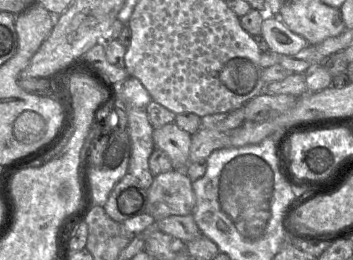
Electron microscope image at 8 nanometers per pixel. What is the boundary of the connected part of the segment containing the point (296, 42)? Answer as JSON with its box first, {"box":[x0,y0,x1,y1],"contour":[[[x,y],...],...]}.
{"box":[261,16,309,55],"contour":[[[279,16],[263,20],[261,37],[266,41],[270,51],[281,55],[294,55],[309,45],[306,39],[293,33]]]}

